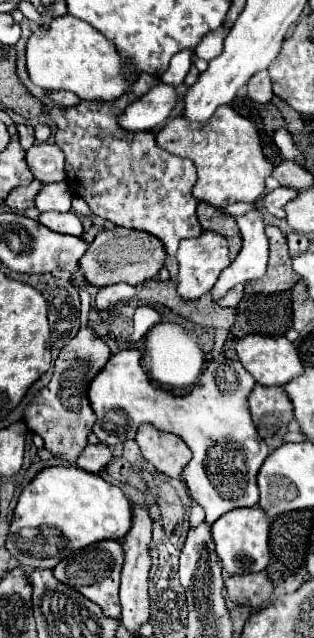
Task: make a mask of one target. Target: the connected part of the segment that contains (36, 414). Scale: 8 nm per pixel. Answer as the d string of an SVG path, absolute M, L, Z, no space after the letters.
M81 327L77 335L61 349L55 369L53 369L53 379L51 383L39 391L35 403L37 405L27 405L23 417L25 423L29 425L31 431L43 437L45 449L51 453L61 455L59 459L73 465L87 445L87 437L93 429L95 415L93 409L89 407L87 399L87 389L93 377L105 367L105 363L111 357L109 345L97 337L97 333L91 327Z

